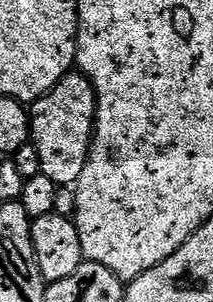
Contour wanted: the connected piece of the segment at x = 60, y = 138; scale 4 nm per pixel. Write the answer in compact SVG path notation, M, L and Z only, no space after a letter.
M71 72L29 107L29 141L34 143L36 152L40 152L41 174L48 176L48 180L52 180L59 188L73 187L80 172L84 172L90 144L94 141L97 103L90 81L81 72Z

